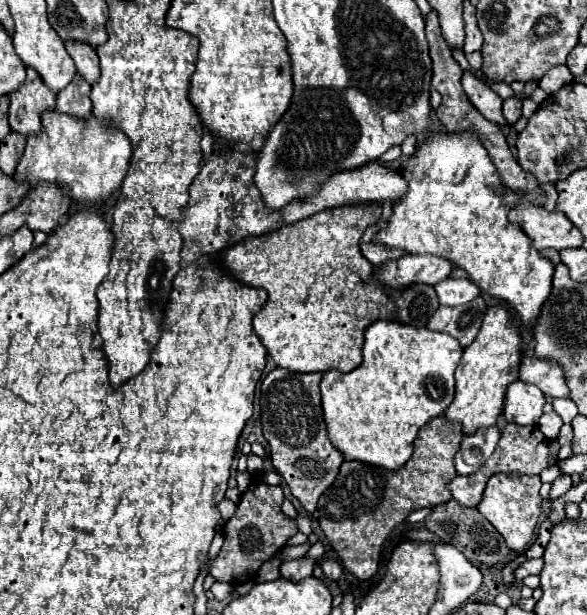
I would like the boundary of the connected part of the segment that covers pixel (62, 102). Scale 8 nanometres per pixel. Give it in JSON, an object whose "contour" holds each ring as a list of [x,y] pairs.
{"contour":[[[76,74],[74,80],[70,82],[70,86],[66,86],[66,90],[58,92],[54,110],[68,114],[68,116],[76,116],[76,118],[90,116],[90,112],[92,112],[90,84],[82,78],[78,78],[78,74]]]}

